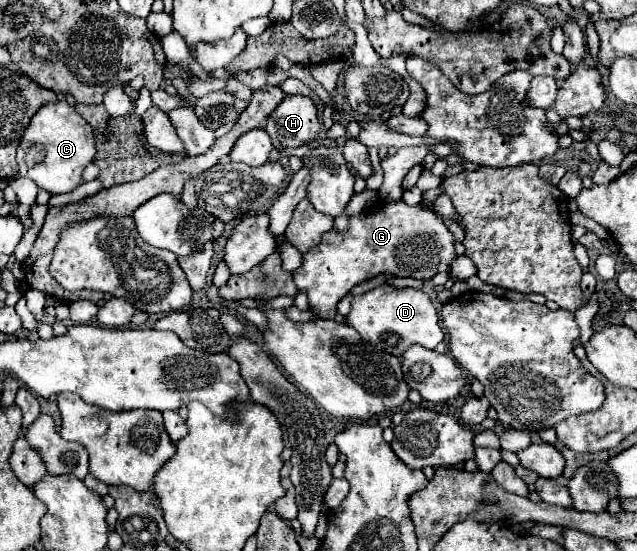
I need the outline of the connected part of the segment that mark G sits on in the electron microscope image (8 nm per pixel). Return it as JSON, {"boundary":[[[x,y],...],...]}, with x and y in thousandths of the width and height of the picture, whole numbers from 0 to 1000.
{"boundary":[[[598,365],[573,387],[551,390],[542,423],[526,416],[507,423],[504,441],[485,452],[476,463],[473,485],[460,492],[463,517],[482,532],[485,557],[498,575],[526,575],[532,543],[582,503],[611,495],[667,510],[692,492],[705,495],[708,474],[717,466],[714,434],[695,397],[677,376],[661,372],[664,368],[645,376],[633,365]]]}

